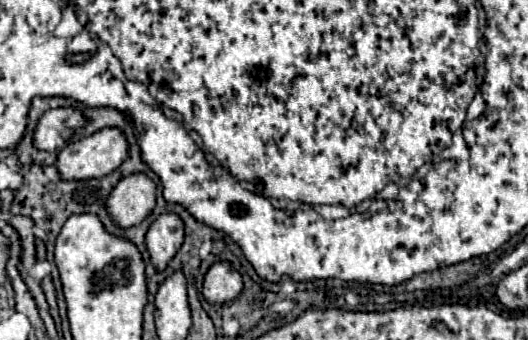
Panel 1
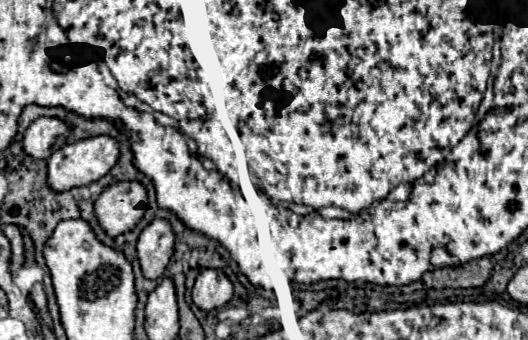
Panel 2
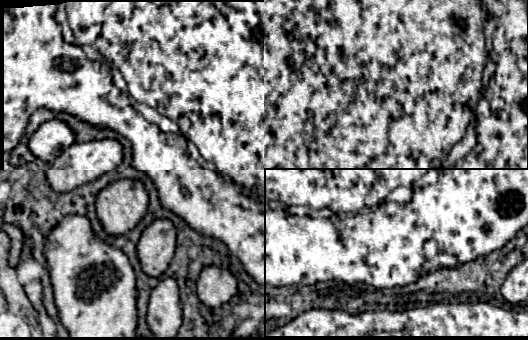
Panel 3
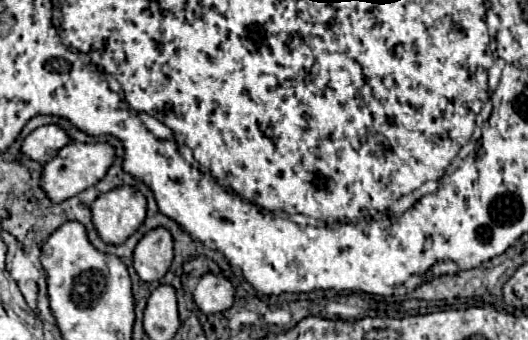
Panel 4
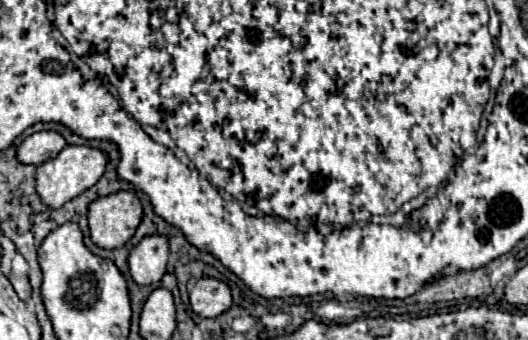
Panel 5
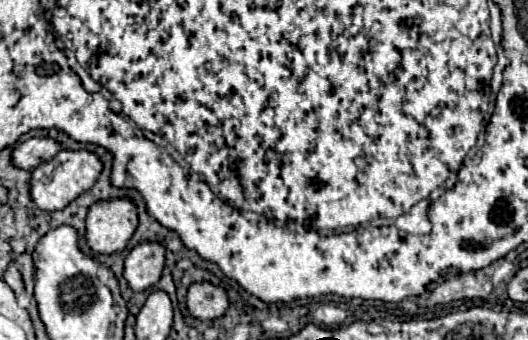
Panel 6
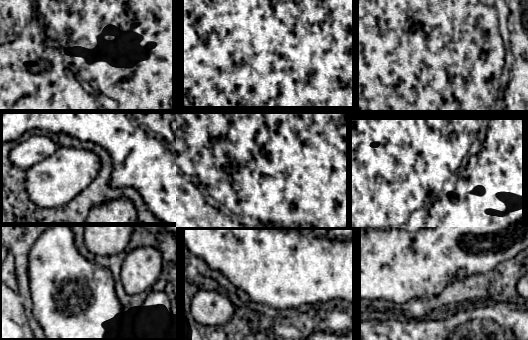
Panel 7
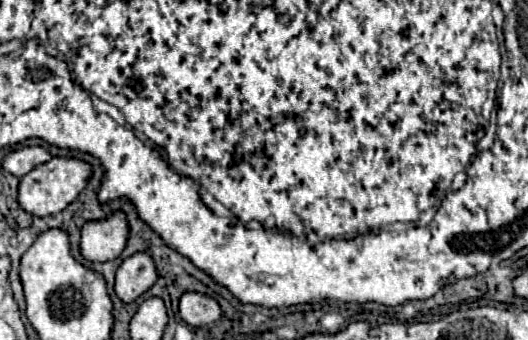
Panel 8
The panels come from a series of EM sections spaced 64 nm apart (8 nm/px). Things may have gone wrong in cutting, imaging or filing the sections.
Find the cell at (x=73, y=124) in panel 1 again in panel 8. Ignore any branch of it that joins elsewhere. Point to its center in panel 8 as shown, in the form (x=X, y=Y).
(x=20, y=163)

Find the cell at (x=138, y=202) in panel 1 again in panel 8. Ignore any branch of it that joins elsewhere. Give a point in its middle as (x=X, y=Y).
(x=101, y=241)

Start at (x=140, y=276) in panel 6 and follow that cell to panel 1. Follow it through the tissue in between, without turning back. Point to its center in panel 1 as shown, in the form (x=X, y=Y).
(x=166, y=235)

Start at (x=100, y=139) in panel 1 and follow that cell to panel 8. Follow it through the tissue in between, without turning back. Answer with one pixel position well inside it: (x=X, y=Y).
(x=47, y=190)

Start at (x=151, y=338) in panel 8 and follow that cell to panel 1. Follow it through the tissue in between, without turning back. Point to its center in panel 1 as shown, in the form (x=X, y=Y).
(x=173, y=310)

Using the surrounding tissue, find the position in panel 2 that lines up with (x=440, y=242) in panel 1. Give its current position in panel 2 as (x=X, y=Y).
(x=445, y=240)

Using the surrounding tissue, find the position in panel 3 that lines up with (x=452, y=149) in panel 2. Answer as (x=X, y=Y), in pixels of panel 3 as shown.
(x=446, y=149)

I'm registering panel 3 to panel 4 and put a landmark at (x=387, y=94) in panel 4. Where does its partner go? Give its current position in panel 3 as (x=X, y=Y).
(x=385, y=92)

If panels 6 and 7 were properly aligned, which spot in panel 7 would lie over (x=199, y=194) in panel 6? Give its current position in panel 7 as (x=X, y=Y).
(x=193, y=194)

